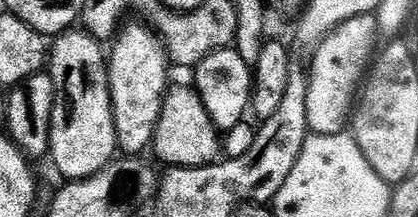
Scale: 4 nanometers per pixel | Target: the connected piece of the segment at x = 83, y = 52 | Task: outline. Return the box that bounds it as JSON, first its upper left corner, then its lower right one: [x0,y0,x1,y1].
[47,29,118,181]

